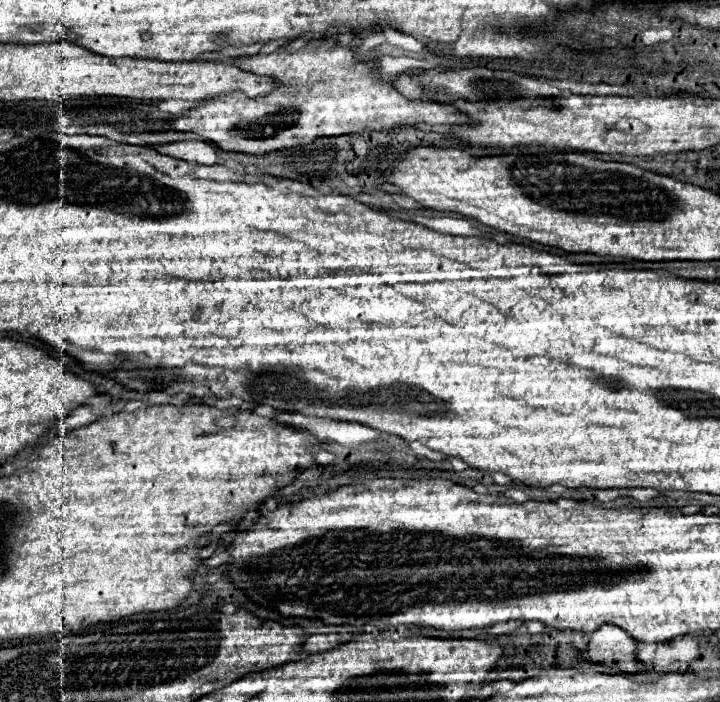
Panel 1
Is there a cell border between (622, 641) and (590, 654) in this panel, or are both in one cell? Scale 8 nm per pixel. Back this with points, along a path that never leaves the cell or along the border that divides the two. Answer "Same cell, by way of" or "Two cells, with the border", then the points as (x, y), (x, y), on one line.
Same cell, by way of (613, 637)

